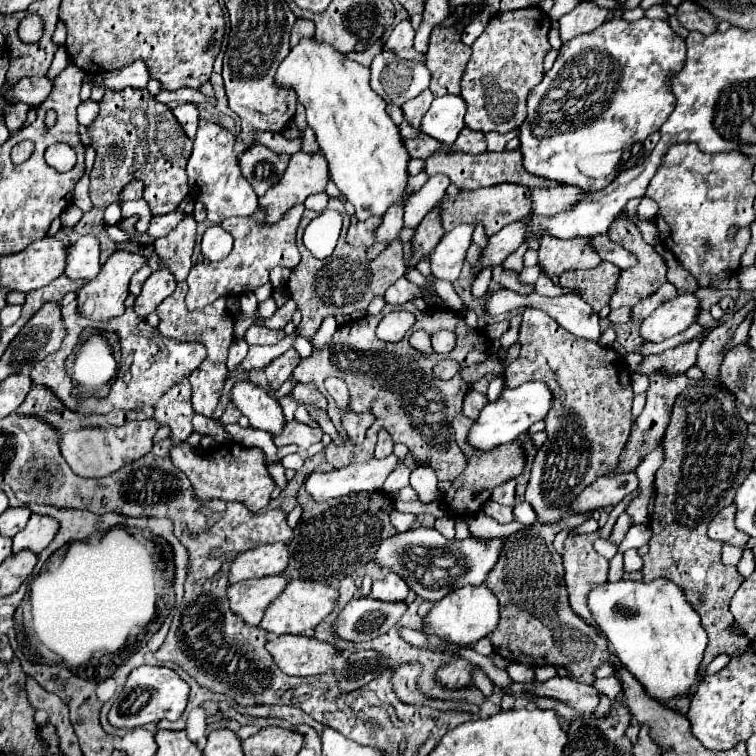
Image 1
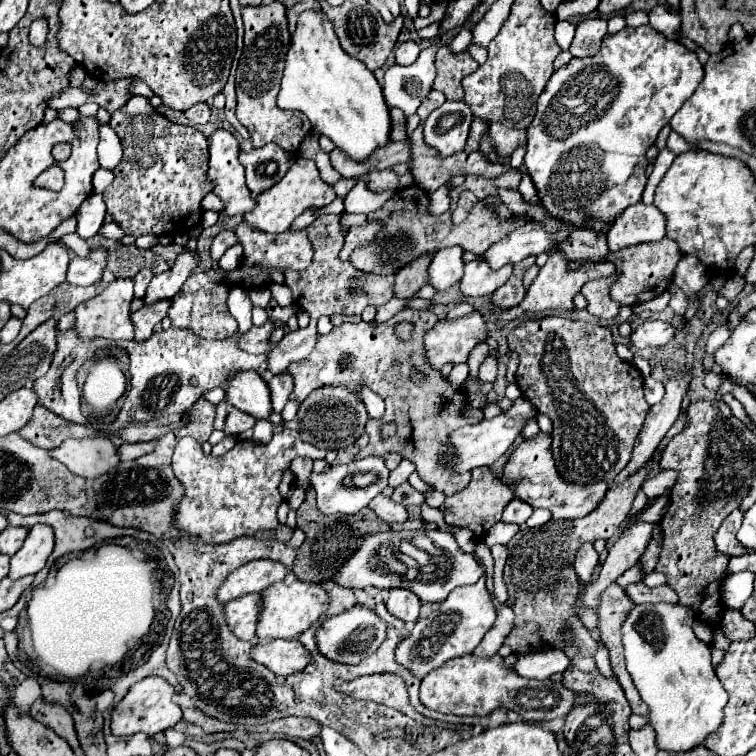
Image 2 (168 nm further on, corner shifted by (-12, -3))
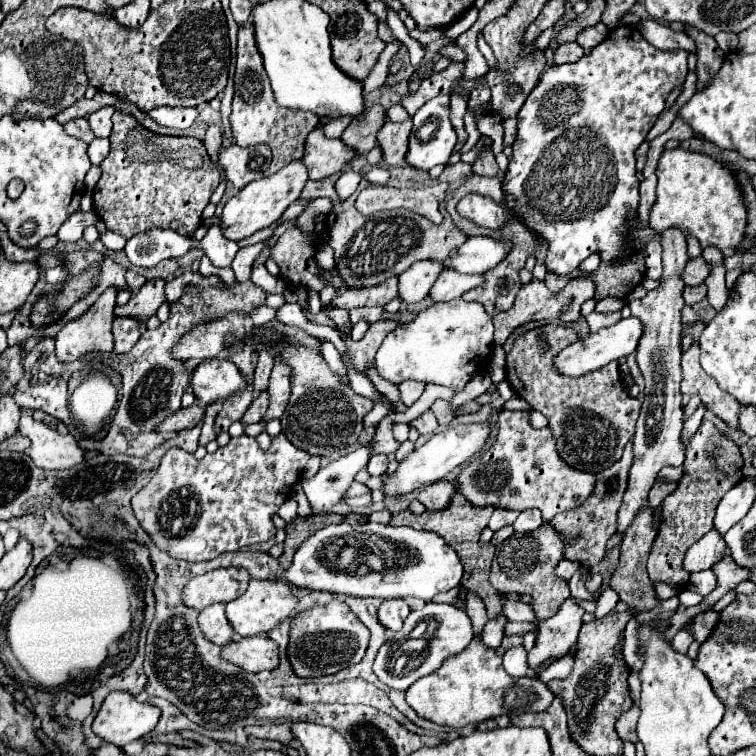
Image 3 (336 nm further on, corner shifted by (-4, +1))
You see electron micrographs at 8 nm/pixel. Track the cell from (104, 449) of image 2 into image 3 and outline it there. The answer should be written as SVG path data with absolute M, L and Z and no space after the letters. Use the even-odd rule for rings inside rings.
M22 409L18 431L32 441L28 455L40 469L72 469L84 461L84 451L72 435L60 435L56 429L34 421L28 409Z

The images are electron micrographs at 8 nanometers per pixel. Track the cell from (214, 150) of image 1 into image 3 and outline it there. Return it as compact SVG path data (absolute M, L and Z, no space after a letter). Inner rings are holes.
M210 125L210 127L206 129L204 145L206 145L206 151L208 151L208 155L212 157L214 165L218 165L218 161L216 161L216 159L218 159L218 151L222 149L222 131L220 131L218 125Z

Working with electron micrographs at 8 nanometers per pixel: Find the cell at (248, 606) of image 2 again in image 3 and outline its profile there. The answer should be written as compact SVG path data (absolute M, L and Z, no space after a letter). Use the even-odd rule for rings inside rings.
M216 603L210 605L208 609L198 613L198 625L200 631L204 633L204 637L208 637L208 641L212 641L214 645L228 645L230 637L234 633L234 629L230 627L226 615L224 615L224 603Z

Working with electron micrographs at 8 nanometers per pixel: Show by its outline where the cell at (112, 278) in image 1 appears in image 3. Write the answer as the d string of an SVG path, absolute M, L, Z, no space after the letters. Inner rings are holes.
M106 289L100 299L76 321L70 321L56 335L56 357L72 363L92 351L112 351L112 321L116 305L116 289Z

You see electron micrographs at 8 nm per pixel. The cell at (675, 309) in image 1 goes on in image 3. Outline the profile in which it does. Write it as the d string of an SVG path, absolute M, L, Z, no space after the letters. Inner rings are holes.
M636 317L620 319L612 327L604 327L600 331L596 331L596 333L590 333L588 337L580 337L572 345L566 345L554 357L554 369L558 369L560 375L582 377L582 375L586 375L586 373L590 373L594 369L600 369L600 367L608 365L610 361L618 361L620 357L626 357L626 355L634 353L638 341L640 341L640 335L642 335L642 323Z

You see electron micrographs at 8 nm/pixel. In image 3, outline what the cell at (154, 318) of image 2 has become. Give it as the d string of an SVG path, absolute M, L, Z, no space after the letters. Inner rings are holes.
M128 317L114 319L112 335L114 335L114 353L126 353L136 345L140 337L140 325Z

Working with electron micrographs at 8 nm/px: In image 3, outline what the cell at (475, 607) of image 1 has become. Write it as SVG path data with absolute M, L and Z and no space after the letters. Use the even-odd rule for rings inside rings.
M426 603L420 611L412 611L406 617L404 627L380 647L374 659L374 673L378 681L382 681L384 685L398 691L406 691L420 677L440 669L440 665L448 657L462 653L470 641L472 641L472 625L462 609L456 609L454 605L446 603L444 605Z

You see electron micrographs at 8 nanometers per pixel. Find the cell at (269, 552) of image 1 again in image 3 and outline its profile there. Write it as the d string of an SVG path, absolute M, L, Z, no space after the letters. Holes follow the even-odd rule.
M214 569L188 581L182 589L182 605L202 611L214 603L228 603L246 591L248 581L250 575L246 569Z

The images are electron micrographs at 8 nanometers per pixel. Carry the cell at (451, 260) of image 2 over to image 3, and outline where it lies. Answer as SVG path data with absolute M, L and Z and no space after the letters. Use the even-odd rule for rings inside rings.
M418 261L398 277L398 297L404 303L422 301L442 271L440 261Z

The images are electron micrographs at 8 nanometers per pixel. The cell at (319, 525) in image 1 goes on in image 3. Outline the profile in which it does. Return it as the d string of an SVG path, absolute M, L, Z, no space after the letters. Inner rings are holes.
M312 515L308 519L294 519L292 523L286 525L286 541L284 541L284 553L280 555L278 563L282 569L288 569L292 555L296 553L298 545L302 541L306 541L314 531L330 525L330 523L340 523L340 521L348 521L348 523L366 523L366 515L348 515L348 517L340 517L340 515Z

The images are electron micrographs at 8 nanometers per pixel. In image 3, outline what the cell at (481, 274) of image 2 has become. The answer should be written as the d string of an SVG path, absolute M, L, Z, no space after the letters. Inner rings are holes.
M444 269L436 283L432 285L428 297L432 301L452 301L462 297L462 293L466 293L468 289L478 287L482 281L484 277L480 275L460 275L454 269Z

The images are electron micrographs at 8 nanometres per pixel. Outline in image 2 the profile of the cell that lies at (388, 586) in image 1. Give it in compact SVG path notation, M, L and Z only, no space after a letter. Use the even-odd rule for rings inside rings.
M390 589L386 607L392 615L400 617L406 623L414 623L420 615L420 599L408 589Z

